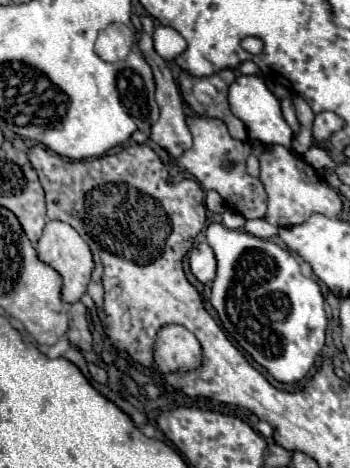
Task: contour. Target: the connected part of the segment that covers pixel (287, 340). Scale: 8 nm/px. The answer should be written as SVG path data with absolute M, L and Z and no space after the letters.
M210 224L206 238L218 260L218 272L212 282L210 304L218 312L218 318L226 332L244 348L262 368L268 370L280 384L298 384L312 370L326 340L328 318L324 312L326 300L318 282L304 276L294 254L272 240L264 240L240 230L228 230L224 224Z

